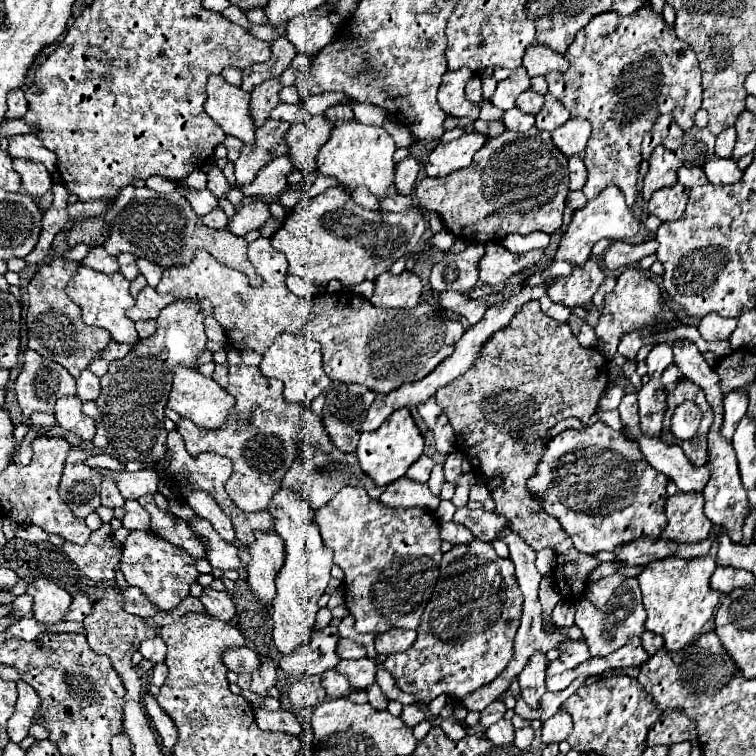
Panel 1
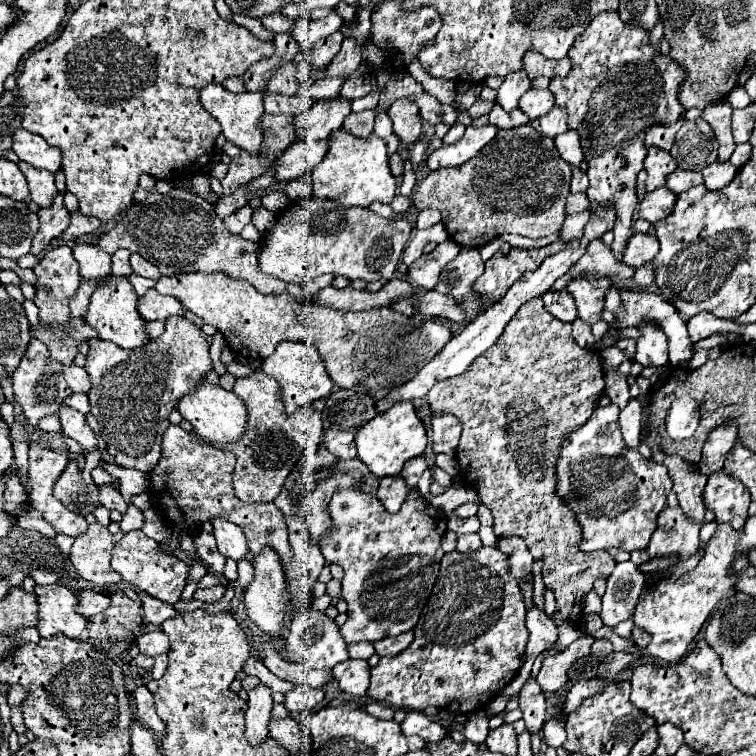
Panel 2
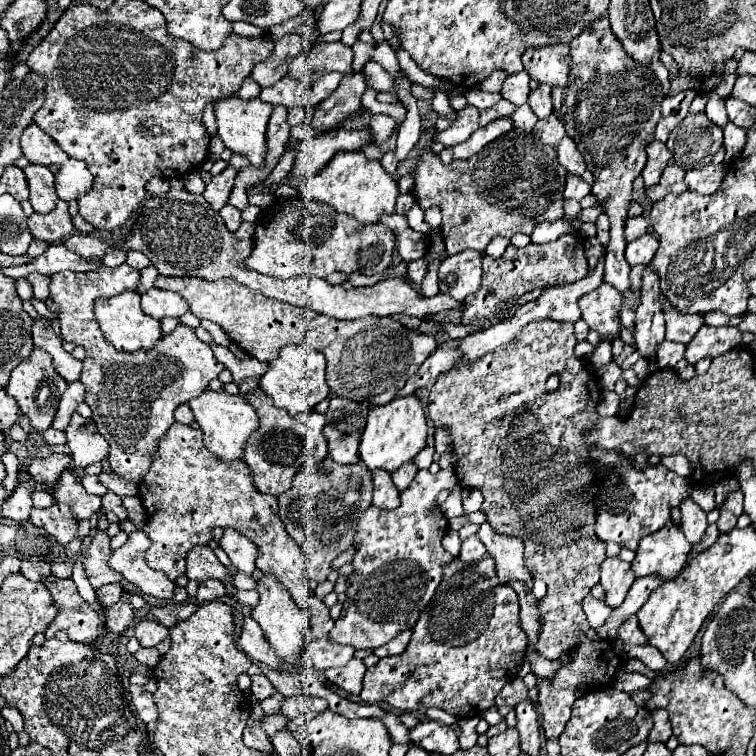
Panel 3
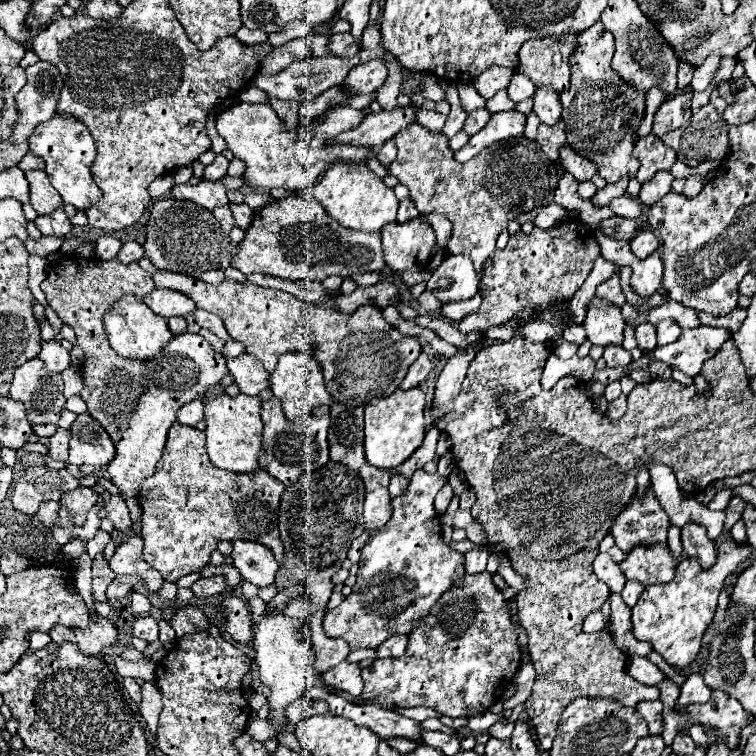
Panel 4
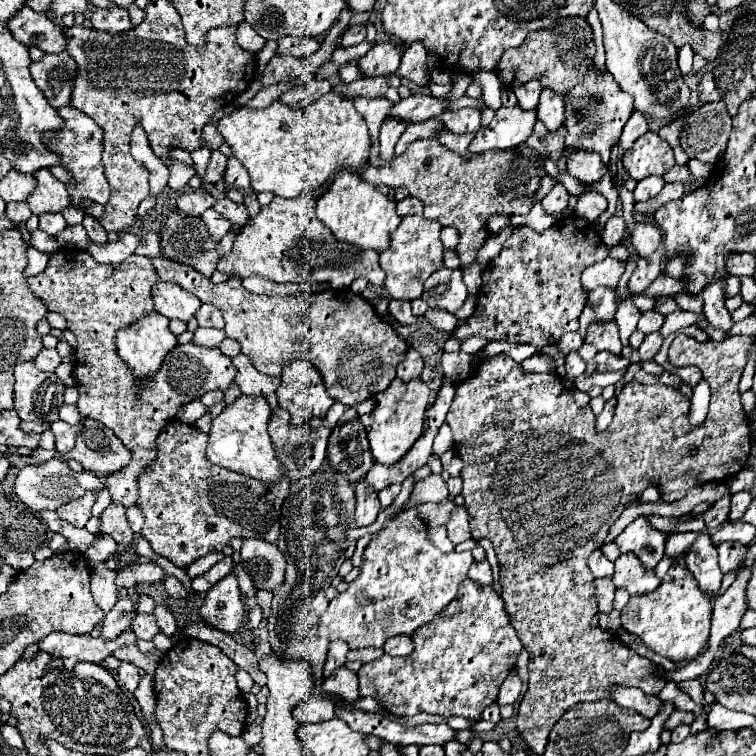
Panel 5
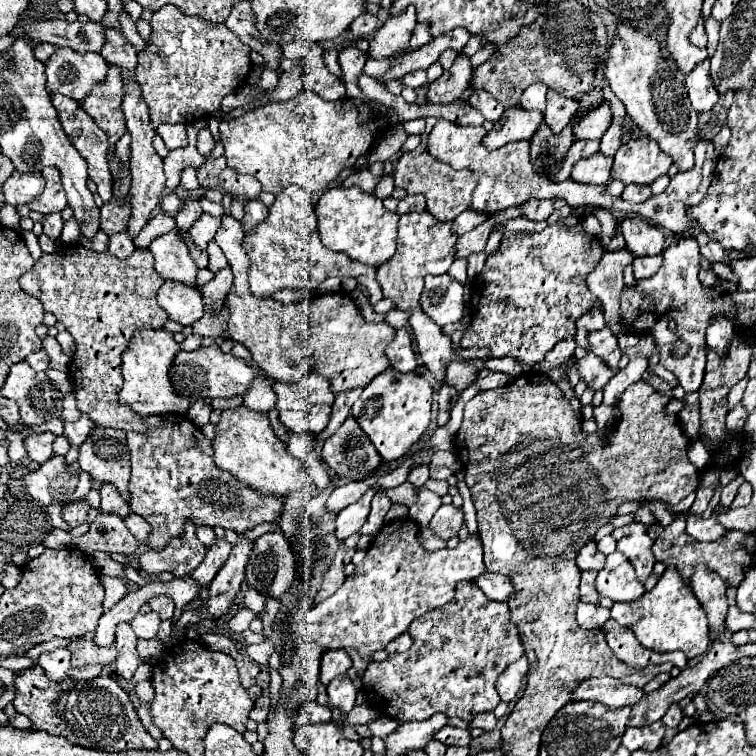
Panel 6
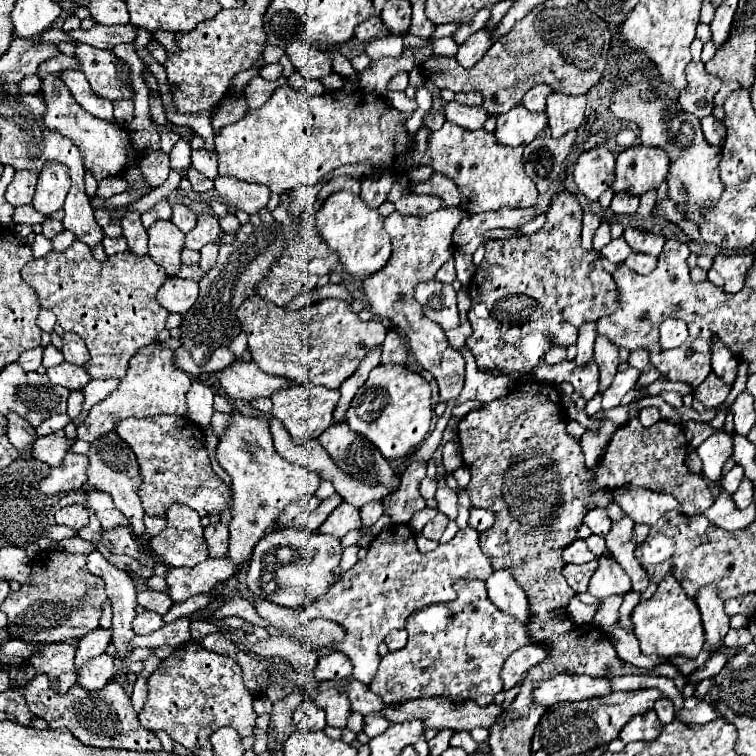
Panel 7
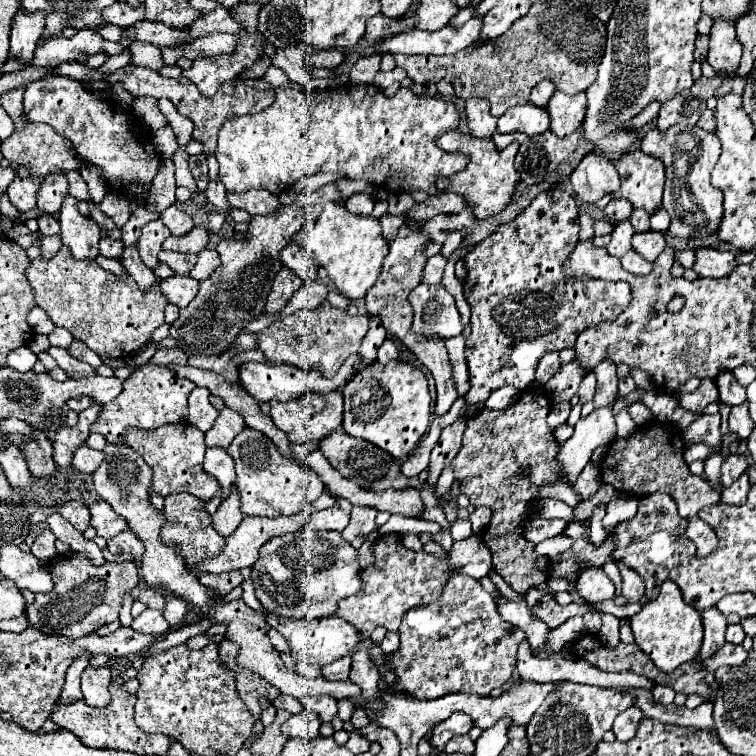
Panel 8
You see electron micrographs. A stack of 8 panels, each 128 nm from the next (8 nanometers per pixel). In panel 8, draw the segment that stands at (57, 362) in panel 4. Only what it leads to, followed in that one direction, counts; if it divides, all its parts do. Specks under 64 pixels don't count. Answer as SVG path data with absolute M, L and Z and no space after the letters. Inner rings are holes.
M22 346L22 348L16 348L12 350L12 354L8 354L8 366L18 370L18 372L28 372L32 370L34 362L36 362L36 354L28 348L28 346Z

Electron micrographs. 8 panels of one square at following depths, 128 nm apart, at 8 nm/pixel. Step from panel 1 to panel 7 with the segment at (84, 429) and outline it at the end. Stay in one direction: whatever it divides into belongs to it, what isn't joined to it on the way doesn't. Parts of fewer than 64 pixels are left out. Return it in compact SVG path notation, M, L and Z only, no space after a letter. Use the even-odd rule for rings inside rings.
M114 432L114 434L106 434L102 436L100 440L96 440L88 452L88 458L90 458L90 468L88 468L88 484L96 490L102 490L106 494L112 496L112 502L116 506L116 510L120 510L130 526L132 526L132 532L136 534L140 546L146 548L148 556L156 562L156 564L162 564L160 562L160 556L152 550L150 546L150 540L144 536L146 534L146 526L144 526L144 508L140 504L140 496L138 496L138 490L140 490L140 466L136 462L136 456L132 452L132 448Z

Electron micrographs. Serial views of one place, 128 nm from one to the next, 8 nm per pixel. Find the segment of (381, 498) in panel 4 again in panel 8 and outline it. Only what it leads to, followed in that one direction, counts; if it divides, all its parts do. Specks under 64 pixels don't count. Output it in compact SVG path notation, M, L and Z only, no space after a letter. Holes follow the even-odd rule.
M332 506L328 510L312 512L308 518L308 530L342 530L348 524L348 514L340 510L340 506Z

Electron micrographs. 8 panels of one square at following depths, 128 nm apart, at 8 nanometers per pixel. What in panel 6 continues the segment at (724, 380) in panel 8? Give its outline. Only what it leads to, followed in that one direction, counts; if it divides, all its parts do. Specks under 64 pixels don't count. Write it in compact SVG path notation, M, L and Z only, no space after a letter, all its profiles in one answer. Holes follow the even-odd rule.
M714 318L712 320L712 324L708 326L708 332L706 332L706 344L708 344L708 348L712 350L712 352L716 352L716 354L726 354L726 350L728 350L728 346L730 346L730 342L734 340L734 326L732 326L732 322L730 320L726 320L726 318Z

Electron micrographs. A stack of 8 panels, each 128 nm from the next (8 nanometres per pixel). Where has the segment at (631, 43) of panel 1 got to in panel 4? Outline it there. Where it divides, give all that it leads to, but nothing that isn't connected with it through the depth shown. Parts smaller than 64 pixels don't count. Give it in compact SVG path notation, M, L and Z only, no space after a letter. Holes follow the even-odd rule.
M600 22L580 32L578 48L570 60L572 78L570 90L560 94L562 102L562 120L566 124L568 144L592 160L598 166L598 174L606 182L616 182L620 176L636 176L638 162L632 156L634 132L644 114L644 92L634 92L626 82L620 80L618 74L610 68L610 60L614 54L614 38L604 30ZM616 266L616 274L596 288L596 298L604 298L604 300L608 300L610 304L614 304L618 308L624 306L626 300L624 300L624 294L622 294L620 282L618 282L618 266Z

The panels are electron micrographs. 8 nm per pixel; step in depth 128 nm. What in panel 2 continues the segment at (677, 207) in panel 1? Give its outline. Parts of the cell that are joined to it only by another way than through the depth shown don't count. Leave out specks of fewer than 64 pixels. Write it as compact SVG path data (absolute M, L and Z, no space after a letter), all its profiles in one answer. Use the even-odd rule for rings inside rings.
M662 186L662 188L646 194L646 198L640 204L638 216L648 222L658 222L670 214L674 202L676 202L676 194L672 194L668 188Z

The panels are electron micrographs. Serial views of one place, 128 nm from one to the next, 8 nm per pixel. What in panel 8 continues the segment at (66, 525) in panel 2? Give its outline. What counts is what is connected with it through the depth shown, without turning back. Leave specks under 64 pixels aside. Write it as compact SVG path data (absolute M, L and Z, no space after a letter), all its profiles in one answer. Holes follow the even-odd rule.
M144 364L136 372L130 374L128 382L124 382L122 394L104 404L100 418L90 428L92 432L100 432L106 436L110 444L124 442L124 432L128 428L140 428L150 430L164 424L184 422L188 418L188 394L196 388L194 382L176 376L168 366L156 366L156 364Z

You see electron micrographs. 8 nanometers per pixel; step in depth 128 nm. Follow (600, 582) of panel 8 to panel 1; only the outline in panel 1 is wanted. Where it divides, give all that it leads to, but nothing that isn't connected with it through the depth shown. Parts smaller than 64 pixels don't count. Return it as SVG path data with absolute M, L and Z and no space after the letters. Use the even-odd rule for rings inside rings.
M676 492L666 500L666 518L668 524L662 530L660 538L672 542L700 542L710 536L712 522L704 516L704 498L702 494L684 494Z

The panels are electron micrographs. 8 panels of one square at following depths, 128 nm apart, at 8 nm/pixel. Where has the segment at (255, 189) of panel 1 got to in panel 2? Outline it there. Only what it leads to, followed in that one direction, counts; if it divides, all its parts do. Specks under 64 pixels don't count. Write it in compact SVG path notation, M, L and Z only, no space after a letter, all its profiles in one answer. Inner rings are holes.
M328 138L308 146L306 142L294 142L282 156L276 170L276 180L294 180L304 172L312 172L328 152Z

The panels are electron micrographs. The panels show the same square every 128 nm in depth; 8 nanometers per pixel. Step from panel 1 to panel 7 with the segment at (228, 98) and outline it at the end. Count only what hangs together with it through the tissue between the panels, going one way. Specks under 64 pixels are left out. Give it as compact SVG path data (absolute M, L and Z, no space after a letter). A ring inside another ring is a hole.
M280 86L262 108L250 110L242 120L224 126L224 130L216 134L218 172L220 176L232 176L242 182L264 184L274 194L282 194L284 190L296 190L300 186L314 186L324 174L346 162L368 162L374 168L384 168L390 170L392 176L398 176L400 172L408 170L408 162L412 164L412 168L418 168L420 158L424 158L424 154L428 152L428 136L432 130L422 124L416 134L410 134L406 130L406 122L410 118L412 112L400 112L388 106L382 96L366 92L362 88L354 90L352 94L344 90L332 90L312 96L306 90Z

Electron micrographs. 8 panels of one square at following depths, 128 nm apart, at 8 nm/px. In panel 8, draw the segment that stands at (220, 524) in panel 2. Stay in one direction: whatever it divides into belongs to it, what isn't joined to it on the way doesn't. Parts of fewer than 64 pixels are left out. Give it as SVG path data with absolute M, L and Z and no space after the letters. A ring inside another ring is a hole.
M296 530L296 534L276 536L262 546L260 558L252 566L252 582L256 598L262 602L268 614L276 614L278 618L328 618L336 614L336 604L340 600L360 590L360 572L358 552L352 548L352 544L342 540L338 532Z

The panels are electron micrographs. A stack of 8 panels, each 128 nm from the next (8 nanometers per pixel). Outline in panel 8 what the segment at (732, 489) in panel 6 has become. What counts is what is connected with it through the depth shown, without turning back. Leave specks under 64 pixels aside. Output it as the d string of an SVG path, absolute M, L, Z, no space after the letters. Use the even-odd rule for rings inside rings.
M728 454L724 456L722 462L722 474L720 474L720 484L726 488L730 486L734 480L738 480L738 476L748 468L748 462L742 454Z

